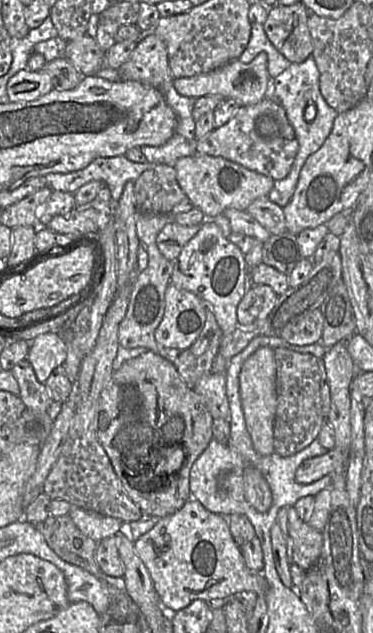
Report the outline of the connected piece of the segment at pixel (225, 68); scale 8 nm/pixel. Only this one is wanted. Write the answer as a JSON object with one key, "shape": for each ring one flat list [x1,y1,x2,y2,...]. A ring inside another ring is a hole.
{"shape":[[265,52,259,53,250,63,242,63,239,59,212,70,191,77,175,78,174,87,178,93,186,97,201,97,207,95,219,95,237,100,242,105,256,104,269,96,272,78,268,72,268,55]]}

